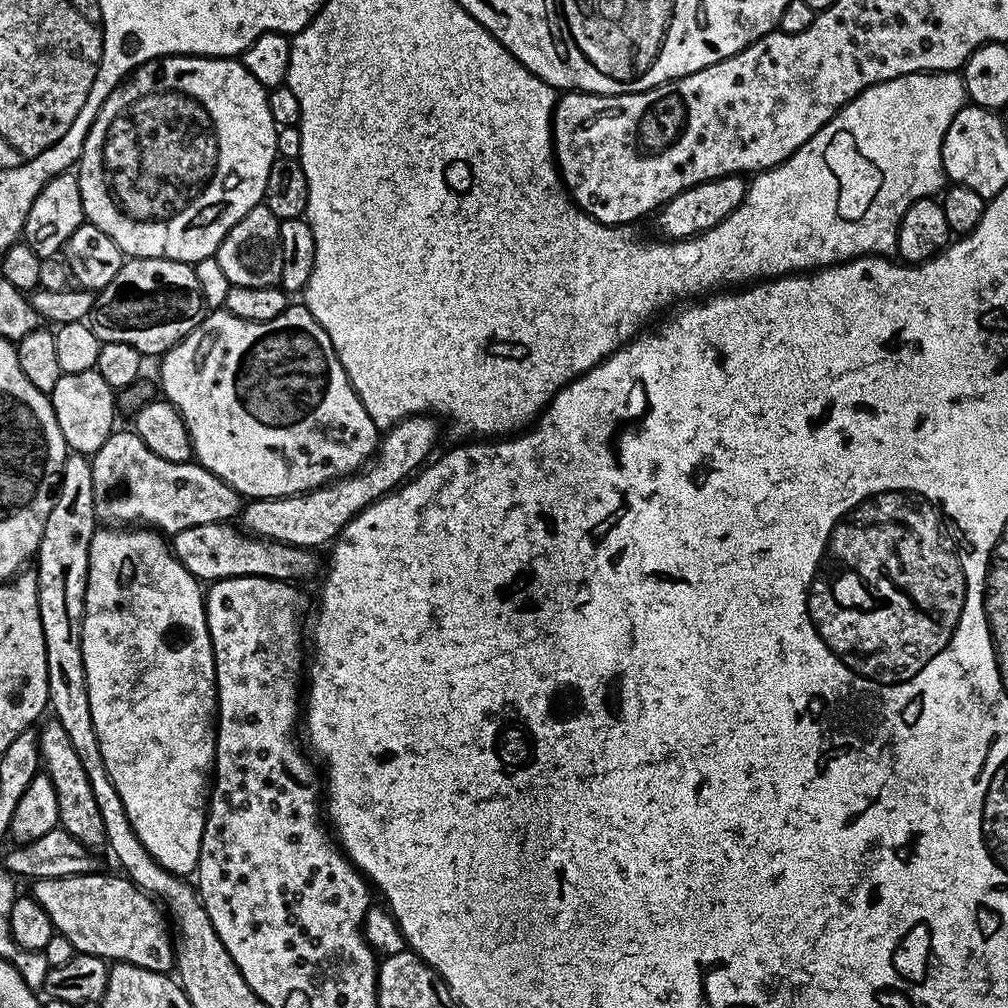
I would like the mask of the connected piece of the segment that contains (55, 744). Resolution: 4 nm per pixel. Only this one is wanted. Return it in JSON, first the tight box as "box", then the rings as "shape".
{"box":[39,718,105,849],"shape":[[[55,718],[49,719],[49,724],[39,729],[39,743],[43,771],[50,782],[54,782],[54,792],[58,794],[59,827],[65,828],[75,840],[86,847],[99,849],[99,844],[101,847],[105,843],[102,814],[94,799],[94,790],[90,790],[90,778],[86,778],[86,770],[82,770],[82,762],[78,759],[78,754],[74,754],[74,746],[70,746],[66,730],[62,730]]]}

